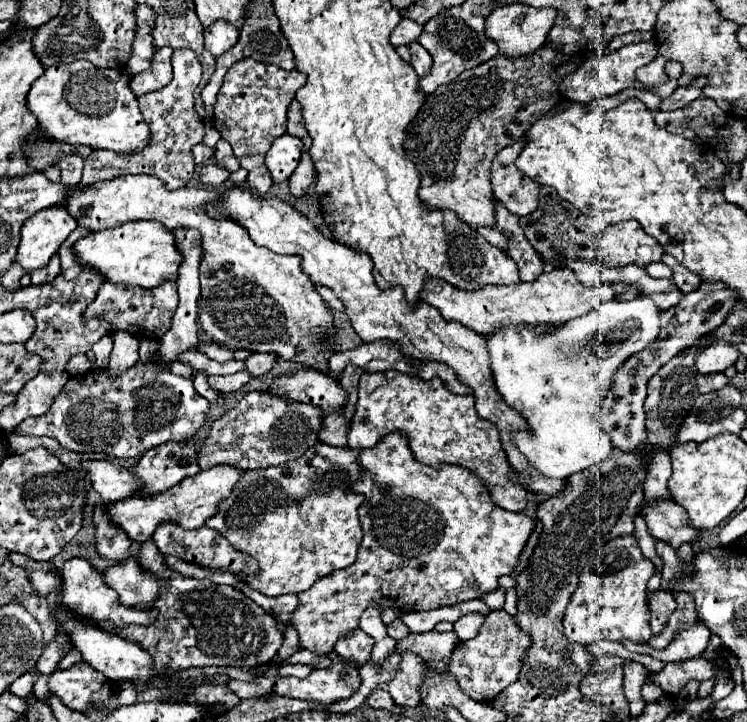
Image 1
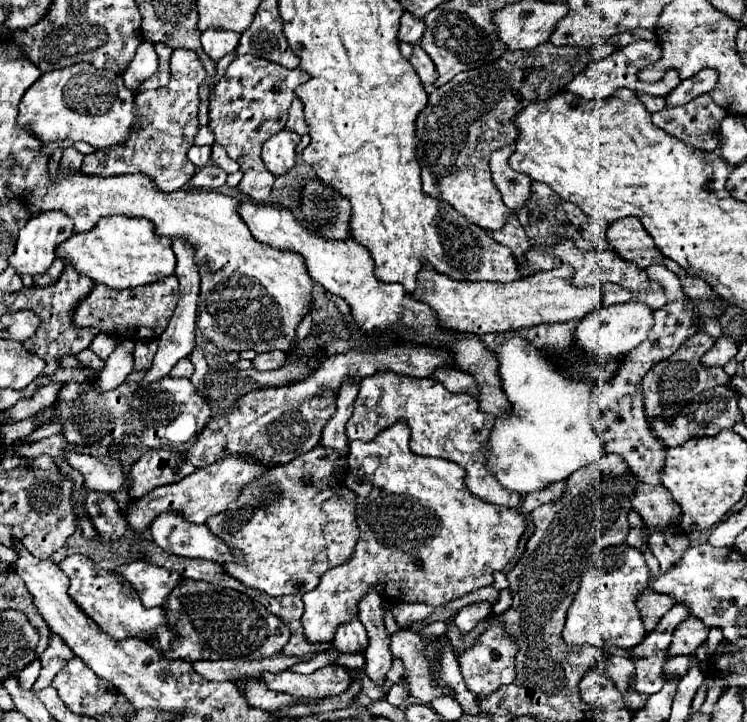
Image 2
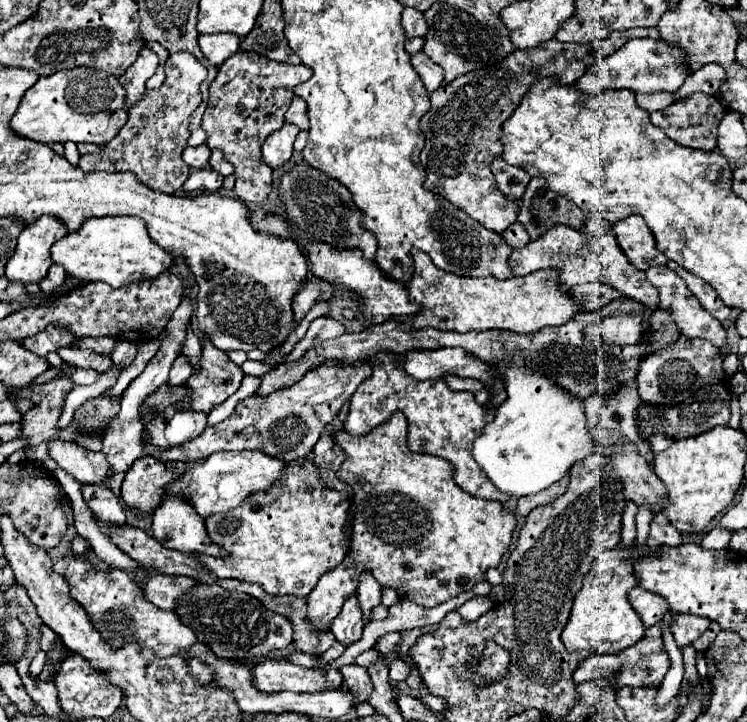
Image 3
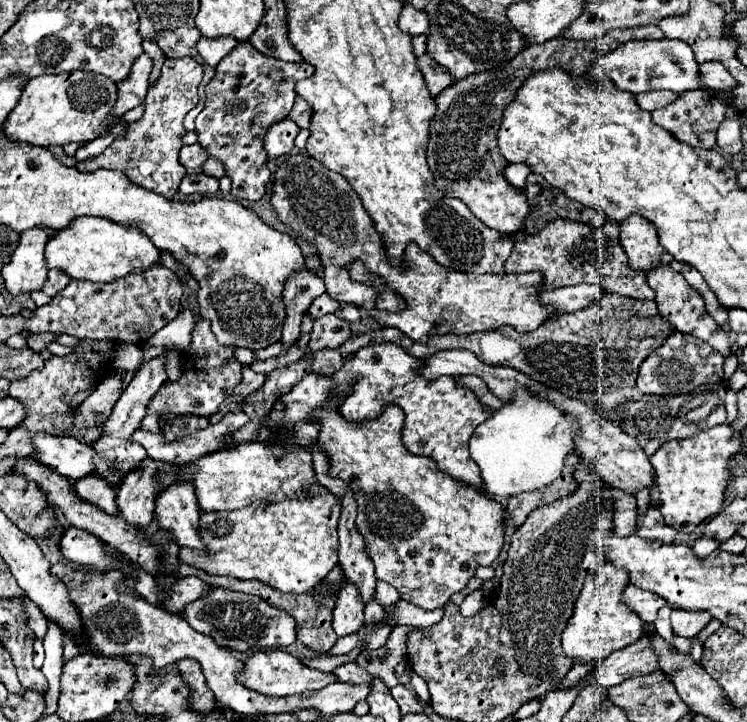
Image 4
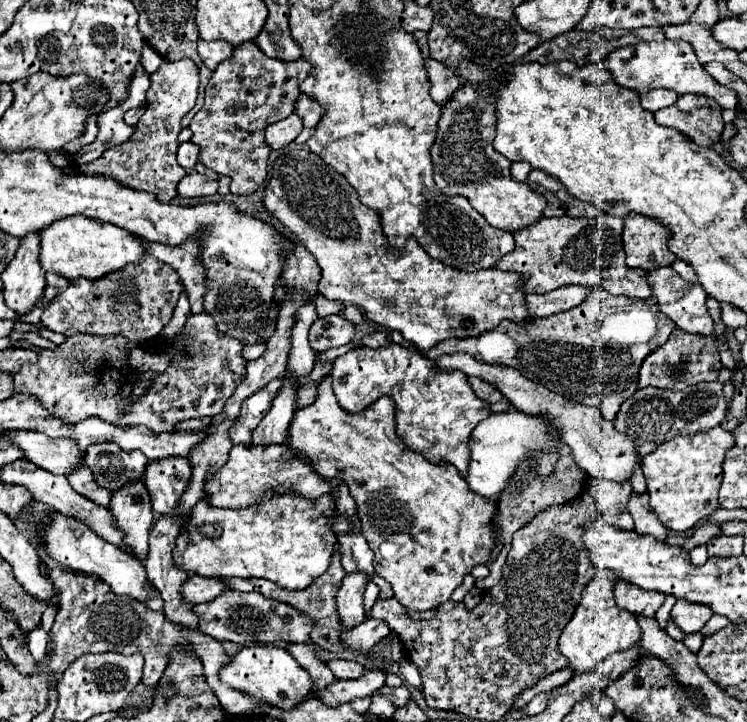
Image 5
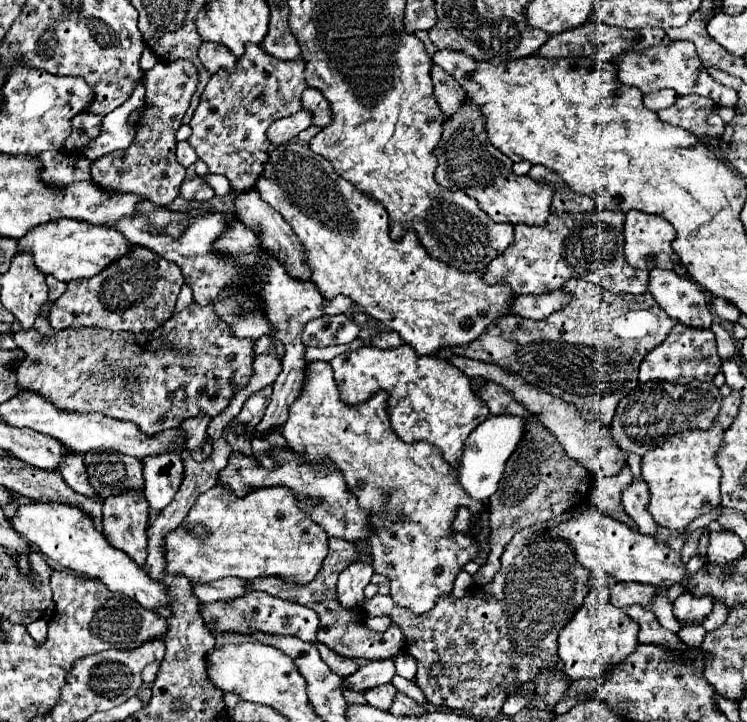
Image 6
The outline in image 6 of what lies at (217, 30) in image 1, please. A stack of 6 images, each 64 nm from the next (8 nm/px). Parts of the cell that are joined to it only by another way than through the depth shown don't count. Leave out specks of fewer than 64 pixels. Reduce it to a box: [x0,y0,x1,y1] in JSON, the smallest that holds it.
[198,42,236,74]

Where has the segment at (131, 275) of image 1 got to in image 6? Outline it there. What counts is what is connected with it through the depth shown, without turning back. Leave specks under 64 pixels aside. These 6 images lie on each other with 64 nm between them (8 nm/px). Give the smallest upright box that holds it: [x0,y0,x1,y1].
[16,218,132,282]

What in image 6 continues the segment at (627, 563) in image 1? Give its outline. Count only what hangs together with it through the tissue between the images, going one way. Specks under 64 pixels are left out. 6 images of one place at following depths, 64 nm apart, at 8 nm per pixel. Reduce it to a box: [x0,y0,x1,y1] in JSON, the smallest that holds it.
[558,588,638,680]

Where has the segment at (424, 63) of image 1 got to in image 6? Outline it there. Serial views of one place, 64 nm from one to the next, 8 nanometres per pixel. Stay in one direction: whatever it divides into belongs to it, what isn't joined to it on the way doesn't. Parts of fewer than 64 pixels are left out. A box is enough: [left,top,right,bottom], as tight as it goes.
[432,64,466,118]

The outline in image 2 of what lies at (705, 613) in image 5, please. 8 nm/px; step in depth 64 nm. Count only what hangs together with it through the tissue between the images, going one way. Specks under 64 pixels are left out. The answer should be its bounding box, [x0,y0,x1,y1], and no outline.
[670,616,708,656]

